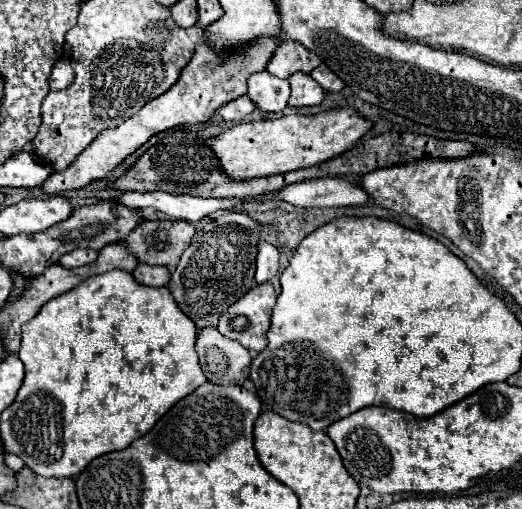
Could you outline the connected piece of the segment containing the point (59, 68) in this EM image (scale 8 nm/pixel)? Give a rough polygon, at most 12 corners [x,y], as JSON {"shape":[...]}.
{"shape":[[62,56],[50,74],[50,90],[74,82],[70,60]]}

